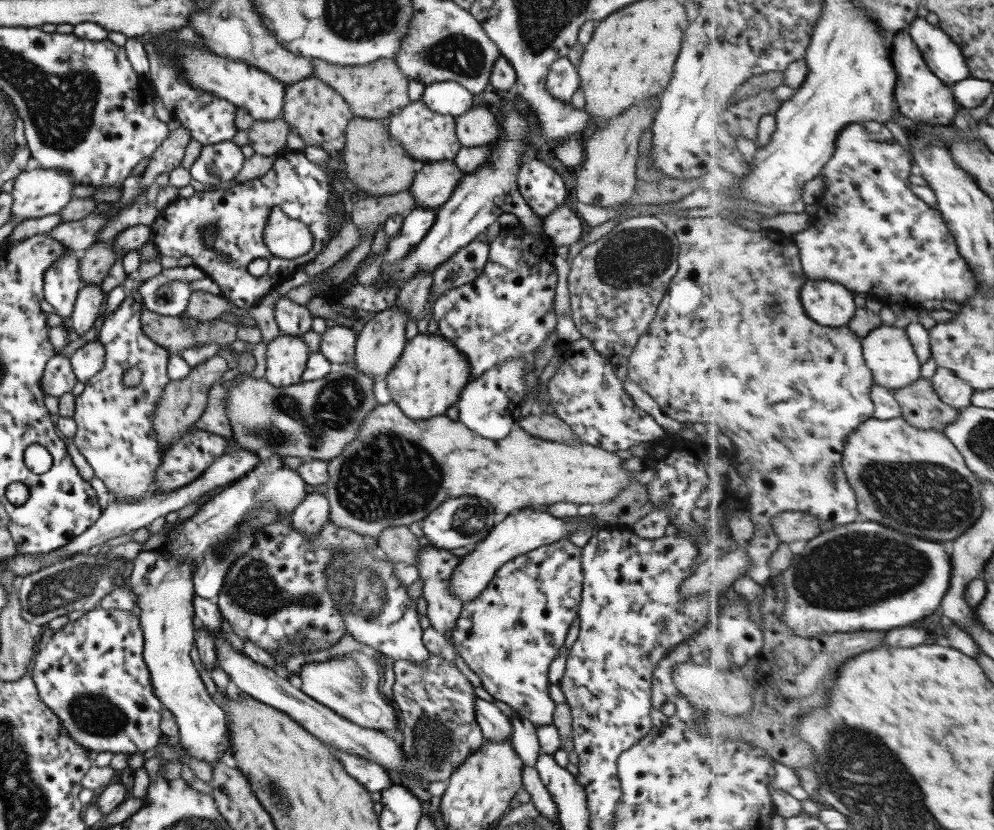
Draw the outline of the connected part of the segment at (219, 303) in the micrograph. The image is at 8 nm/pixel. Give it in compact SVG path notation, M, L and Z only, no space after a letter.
M195 291L189 296L183 315L204 323L219 318L222 312L231 312L237 316L250 317L246 309L237 308L219 295L205 291Z

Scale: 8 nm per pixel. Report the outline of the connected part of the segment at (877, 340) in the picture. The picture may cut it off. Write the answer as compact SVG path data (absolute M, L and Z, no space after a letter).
M882 325L862 340L866 365L872 370L875 384L894 392L909 387L921 379L923 364L918 360L916 350L904 328Z

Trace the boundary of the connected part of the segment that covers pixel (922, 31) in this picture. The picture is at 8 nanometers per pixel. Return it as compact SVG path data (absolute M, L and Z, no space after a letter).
M925 17L915 19L907 26L907 31L924 53L928 67L933 68L941 80L956 83L972 77L961 45L949 36L939 24L929 24Z

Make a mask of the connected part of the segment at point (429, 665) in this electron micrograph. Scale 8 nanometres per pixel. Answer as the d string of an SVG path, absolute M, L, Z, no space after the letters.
M429 653L421 663L394 660L391 666L394 681L391 703L398 711L403 741L400 744L407 767L425 782L449 780L451 772L479 746L483 735L473 715L475 692L469 680L455 667L453 661Z

